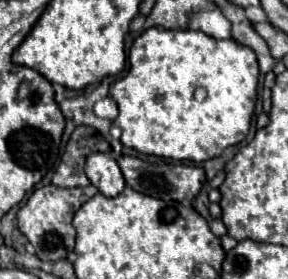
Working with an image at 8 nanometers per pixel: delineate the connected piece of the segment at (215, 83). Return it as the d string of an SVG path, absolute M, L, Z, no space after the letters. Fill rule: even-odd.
M145 30L129 50L129 72L111 84L109 94L119 106L115 124L121 128L121 142L141 154L153 154L171 160L203 162L219 156L227 146L239 144L252 124L259 66L257 56L249 46L233 38L217 40L193 30Z

